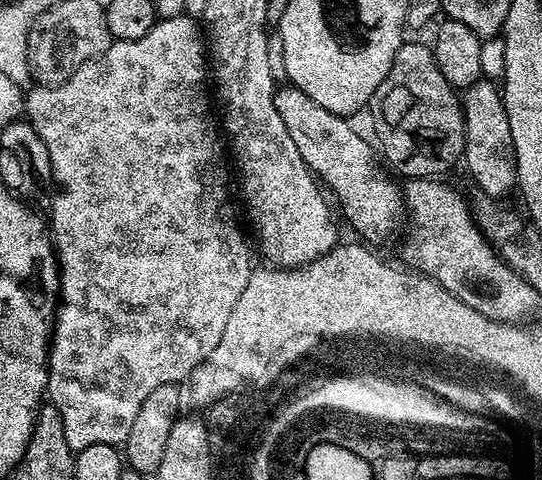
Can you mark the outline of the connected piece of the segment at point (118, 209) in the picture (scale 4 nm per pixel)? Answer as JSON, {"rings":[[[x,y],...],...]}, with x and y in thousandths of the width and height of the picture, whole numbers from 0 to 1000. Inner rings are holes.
{"rings":[[[347,33],[295,40],[271,75],[232,88],[210,85],[194,113],[148,138],[124,167],[105,179],[63,177],[46,200],[44,244],[61,260],[65,275],[72,275],[79,300],[87,300],[101,381],[101,402],[94,413],[94,502],[105,533],[113,600],[90,725],[87,829],[109,867],[116,867],[116,900],[124,900],[124,925],[137,942],[168,933],[168,925],[229,925],[234,900],[242,900],[242,881],[271,823],[310,796],[339,798],[356,769],[404,717],[411,683],[419,683],[419,665],[434,644],[434,625],[441,625],[441,608],[456,600],[463,569],[459,513],[445,490],[445,471],[423,415],[426,346],[415,340],[419,313],[408,306],[410,281],[402,256],[400,263],[393,256],[393,229],[386,223],[386,196],[378,190],[382,96],[375,85],[373,56],[363,52]]]}

